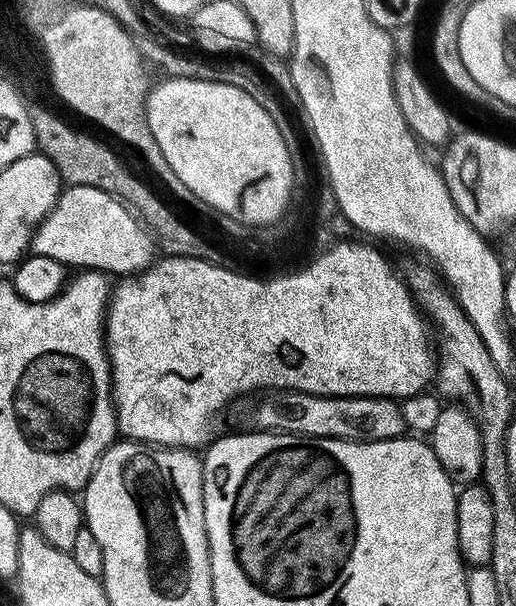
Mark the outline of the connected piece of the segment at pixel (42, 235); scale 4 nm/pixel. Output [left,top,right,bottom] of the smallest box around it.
[34,185,154,275]

